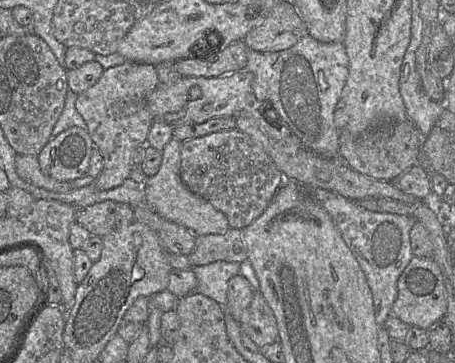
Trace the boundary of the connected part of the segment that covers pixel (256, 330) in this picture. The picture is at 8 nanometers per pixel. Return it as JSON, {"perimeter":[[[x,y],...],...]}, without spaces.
{"perimeter":[[[255,291],[249,308],[239,321],[242,333],[259,347],[278,340],[278,328],[274,313],[261,292]]]}

